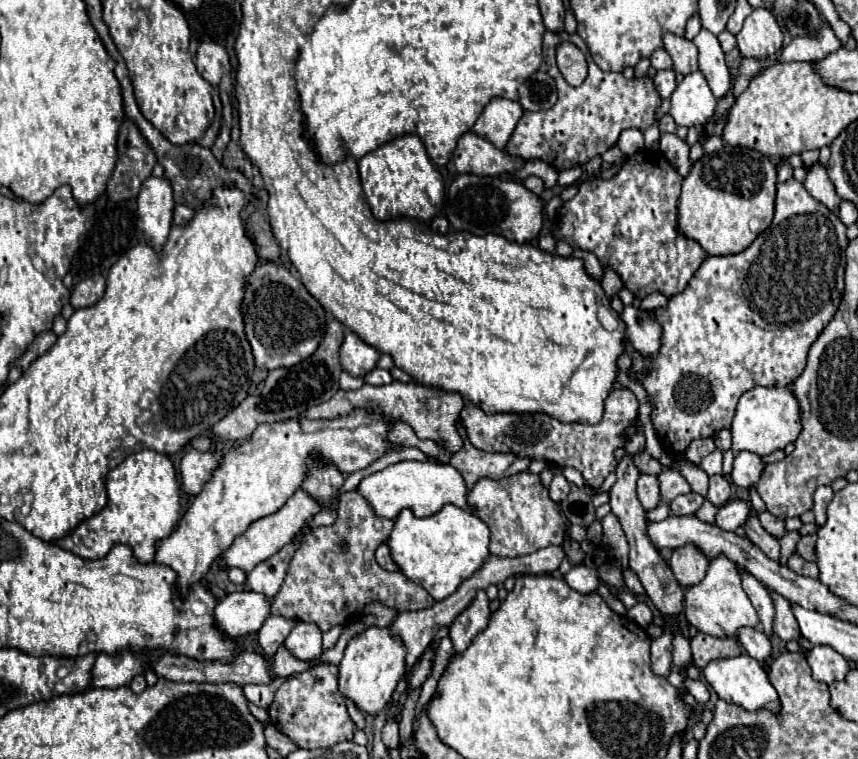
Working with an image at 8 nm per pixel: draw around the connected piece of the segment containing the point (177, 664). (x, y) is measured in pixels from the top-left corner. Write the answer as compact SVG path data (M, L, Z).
M240 652L232 658L232 662L220 662L220 660L196 660L184 654L164 654L160 660L152 666L158 676L176 680L176 682L234 682L234 684L270 684L268 676L268 660L254 652Z

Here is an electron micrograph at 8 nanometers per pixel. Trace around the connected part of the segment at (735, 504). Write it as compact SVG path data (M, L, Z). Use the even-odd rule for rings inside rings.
M742 498L730 500L724 504L716 516L716 526L724 528L728 532L734 532L738 526L744 524L744 520L750 516L750 504Z

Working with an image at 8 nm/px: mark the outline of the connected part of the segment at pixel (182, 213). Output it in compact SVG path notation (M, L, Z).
M174 206L174 224L186 224L190 218L192 218L192 208L188 208L188 206Z

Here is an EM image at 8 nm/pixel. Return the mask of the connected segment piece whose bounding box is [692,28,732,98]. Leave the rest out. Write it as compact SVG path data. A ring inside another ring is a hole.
M702 28L692 42L698 48L700 72L708 80L708 86L714 92L714 96L722 98L732 88L732 82L730 82L730 70L726 66L726 56L720 48L718 38L706 28Z

